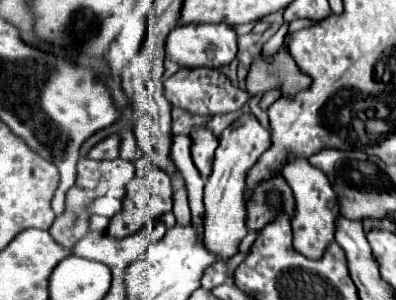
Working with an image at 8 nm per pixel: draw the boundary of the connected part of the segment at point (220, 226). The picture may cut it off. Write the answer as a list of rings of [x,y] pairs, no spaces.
[[[243,114],[237,118],[227,130],[223,130],[219,138],[219,148],[215,150],[215,162],[213,162],[213,172],[205,182],[205,246],[209,250],[215,250],[219,254],[221,262],[227,262],[239,252],[241,240],[247,236],[247,226],[245,226],[245,190],[247,190],[247,172],[257,164],[259,156],[271,146],[271,134],[259,124],[259,120],[253,114]]]

